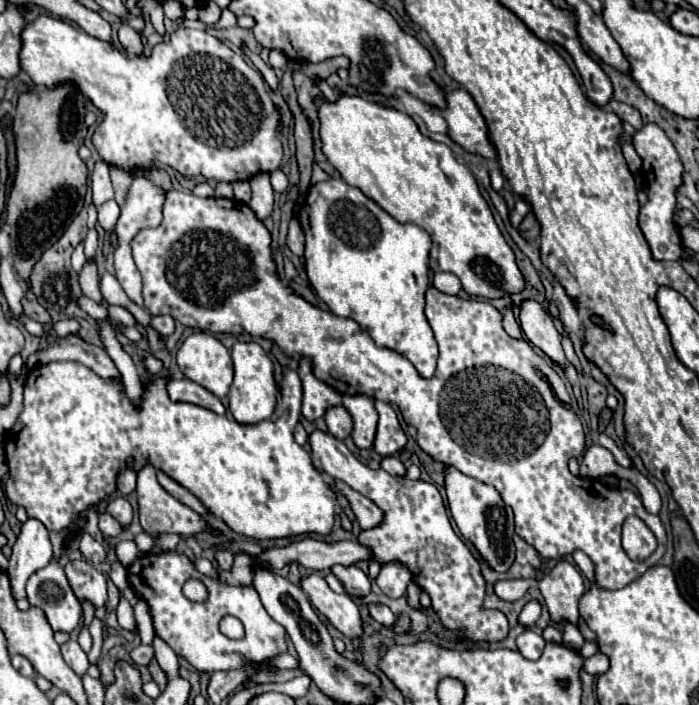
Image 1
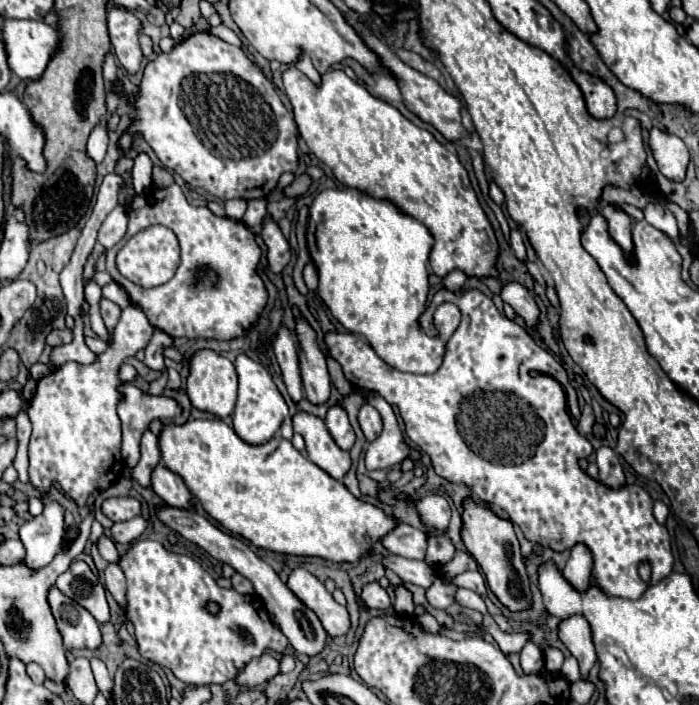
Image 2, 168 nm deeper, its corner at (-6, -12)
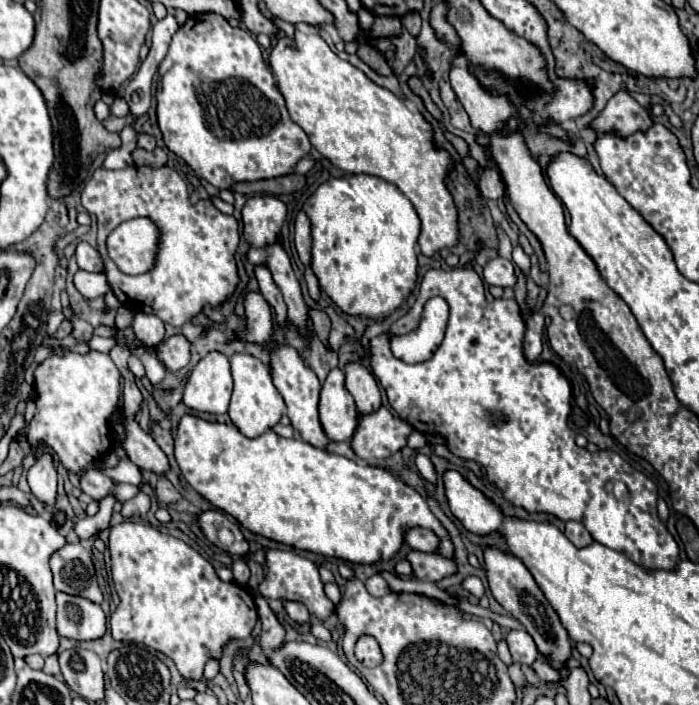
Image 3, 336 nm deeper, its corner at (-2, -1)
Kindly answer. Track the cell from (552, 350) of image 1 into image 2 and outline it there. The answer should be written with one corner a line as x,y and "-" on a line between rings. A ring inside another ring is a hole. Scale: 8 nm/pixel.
507,282
501,288
501,298
525,320
527,326
535,326
539,310
531,292
525,286
521,286
519,282

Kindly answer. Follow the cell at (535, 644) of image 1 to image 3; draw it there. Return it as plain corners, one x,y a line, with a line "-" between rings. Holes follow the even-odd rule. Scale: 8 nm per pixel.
511,631
507,635
509,651
513,655
513,661
521,665
533,665
537,659
537,645
533,645
533,637
529,637
527,631

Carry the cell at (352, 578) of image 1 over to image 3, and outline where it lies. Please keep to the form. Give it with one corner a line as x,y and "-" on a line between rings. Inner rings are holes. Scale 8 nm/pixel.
381,575
369,577
369,579
365,581
365,587
367,587
367,591
369,591
373,597
381,597
381,595
389,593
389,585
387,585
387,581
385,581

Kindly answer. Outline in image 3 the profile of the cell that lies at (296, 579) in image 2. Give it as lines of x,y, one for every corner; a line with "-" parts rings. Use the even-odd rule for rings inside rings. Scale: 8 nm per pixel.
271,549
267,551
267,575
263,583
257,587
257,595
265,599
289,599
289,601
299,601
307,605
311,615
315,615
319,621
327,621
329,615
335,611
335,605
327,599
323,591
323,581
319,579
317,565
293,551
279,551

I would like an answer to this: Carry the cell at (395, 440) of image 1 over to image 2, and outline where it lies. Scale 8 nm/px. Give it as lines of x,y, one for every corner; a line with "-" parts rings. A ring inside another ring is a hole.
375,392
367,396
367,402
379,410
383,418
383,432
367,444
365,466
367,470
389,470
409,456
409,446
405,444
391,404

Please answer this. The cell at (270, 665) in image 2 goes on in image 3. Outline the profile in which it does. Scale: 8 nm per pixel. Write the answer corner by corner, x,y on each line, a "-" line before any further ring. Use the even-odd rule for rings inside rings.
257,597
255,599
255,605
257,605
257,613
259,613
259,619
263,623
263,631
261,631
261,637
259,637
259,645
263,651
269,651
269,649
279,649
283,645
283,639
285,639
285,629
283,625
277,621
275,613
271,611
271,607
267,605
267,601
263,597

